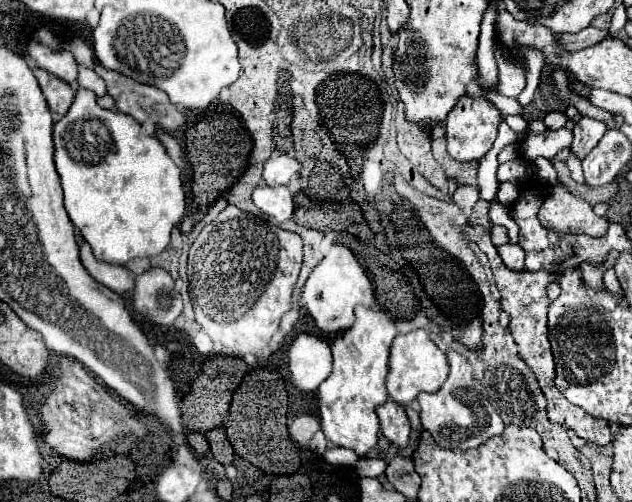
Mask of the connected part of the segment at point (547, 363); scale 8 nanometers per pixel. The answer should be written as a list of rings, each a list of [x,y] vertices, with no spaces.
[[[466,225],[466,227],[462,227],[462,233],[470,243],[476,243],[490,261],[490,267],[492,267],[492,273],[494,273],[494,279],[496,279],[496,285],[500,291],[500,305],[510,315],[510,333],[518,345],[518,355],[532,369],[538,383],[542,383],[540,389],[542,389],[544,397],[548,399],[548,417],[576,417],[576,427],[568,427],[568,429],[572,429],[582,439],[610,439],[610,425],[606,421],[594,419],[582,407],[568,403],[554,385],[554,358],[548,340],[550,300],[546,297],[546,287],[548,287],[548,283],[559,279],[560,275],[546,271],[512,271],[502,263],[496,247],[490,241],[488,229],[484,229],[482,225]]]

